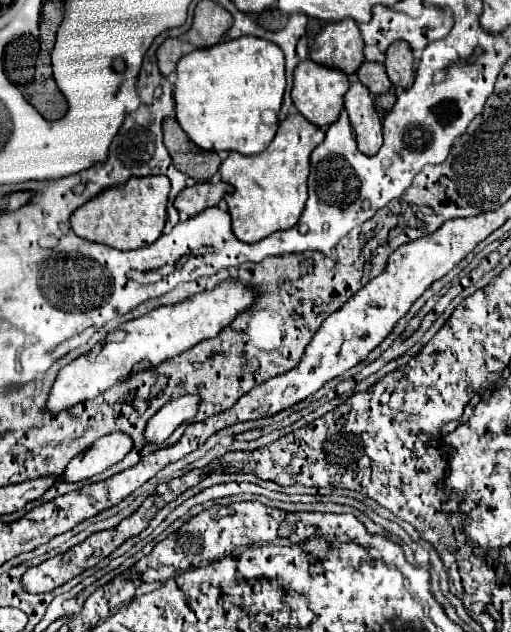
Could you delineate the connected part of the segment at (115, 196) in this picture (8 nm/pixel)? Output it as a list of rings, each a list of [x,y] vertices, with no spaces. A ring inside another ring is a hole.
[[[148,175],[148,177],[130,177],[124,185],[116,185],[104,189],[82,207],[78,207],[72,217],[70,225],[78,237],[88,241],[96,241],[108,247],[118,249],[138,249],[154,243],[164,229],[166,223],[166,203],[170,193],[170,179],[162,175]]]

